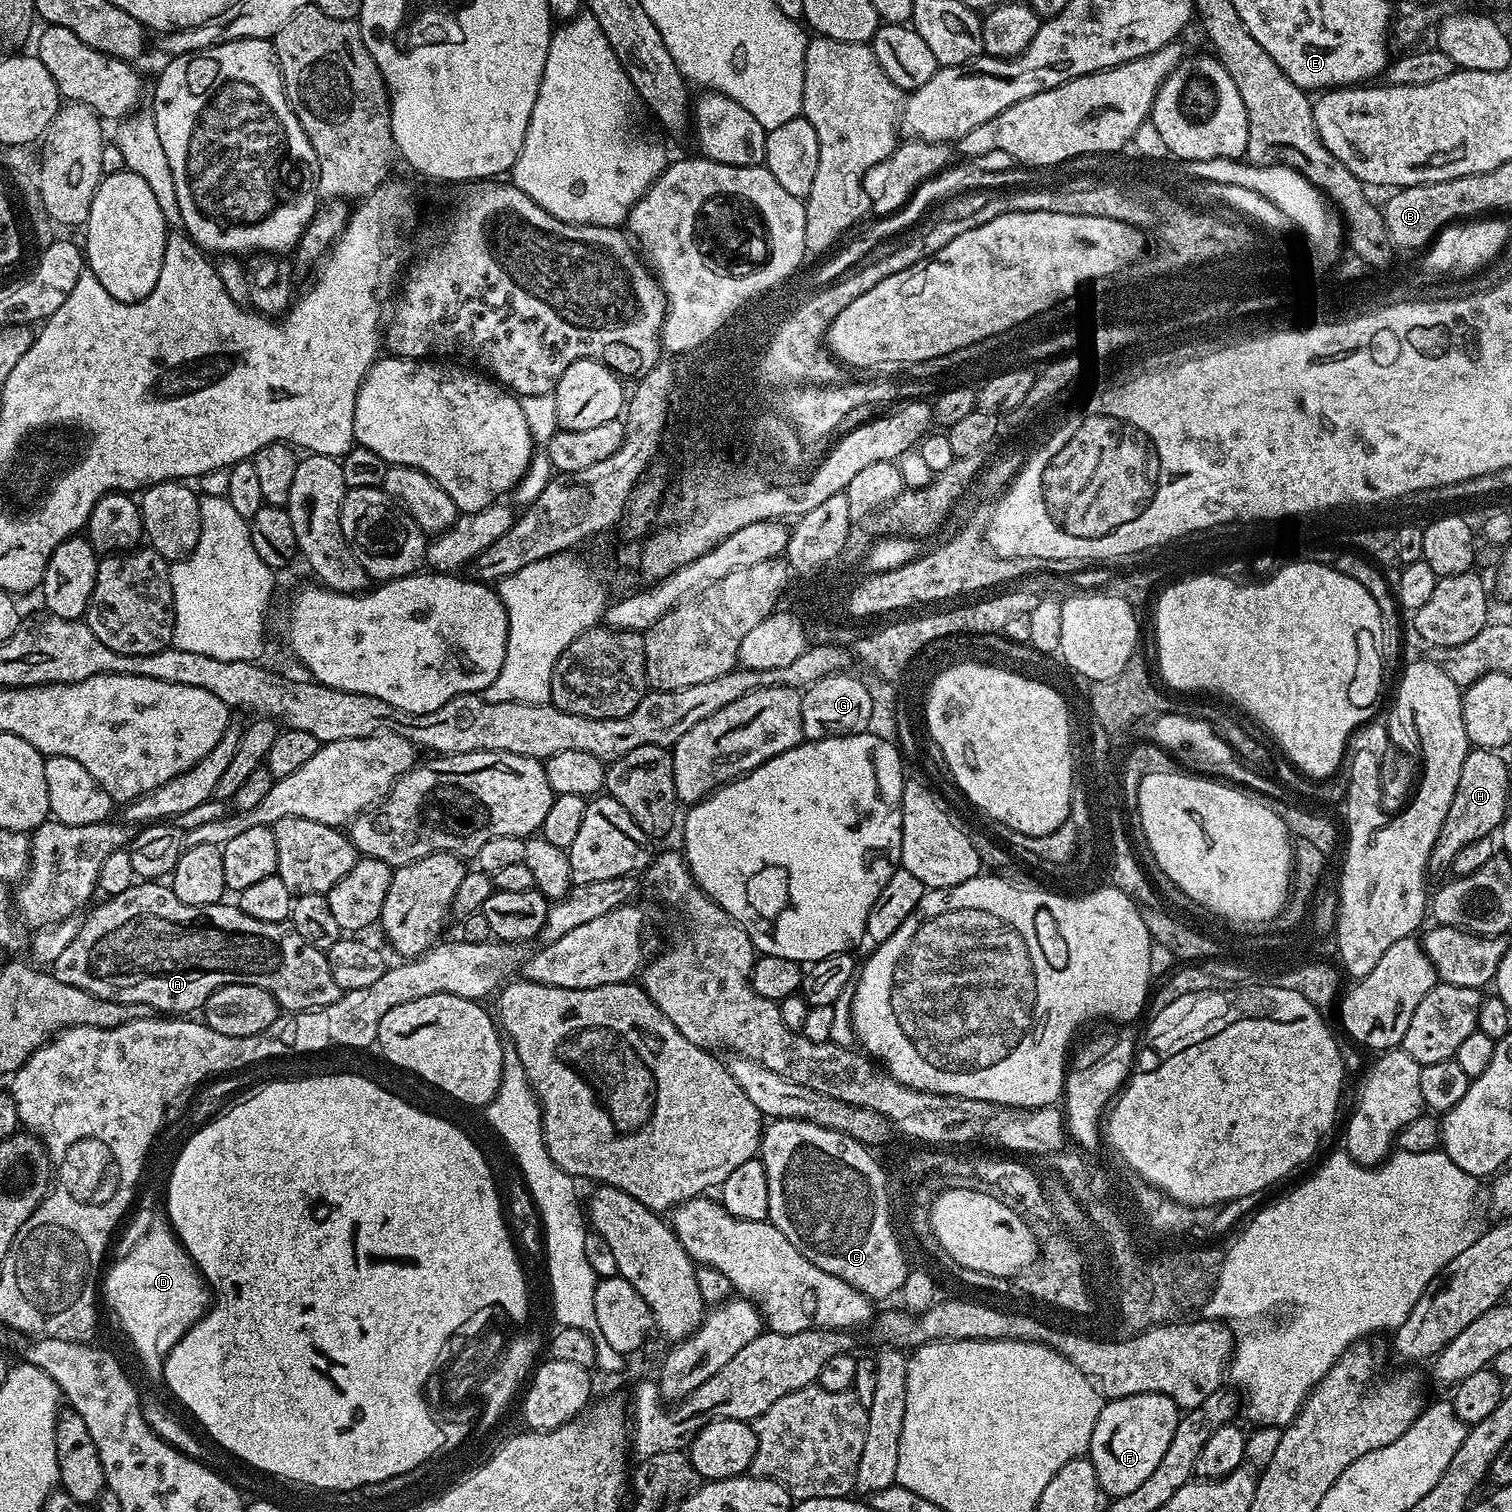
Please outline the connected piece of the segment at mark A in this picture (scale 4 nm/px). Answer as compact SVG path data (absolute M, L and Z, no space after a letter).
M137 882L132 885L130 890L122 890L122 894L107 897L82 923L77 927L74 938L70 942L70 946L66 946L66 950L62 950L62 954L58 954L56 961L50 965L50 971L53 976L58 978L58 982L66 982L66 986L78 986L82 990L86 990L90 994L94 994L98 998L106 998L114 1002L126 1002L127 1004L147 1004L149 1009L158 1011L160 1014L192 1014L195 1010L203 1009L204 1004L210 998L210 994L214 990L218 990L222 986L230 986L231 984L249 984L250 986L262 986L262 990L266 990L274 999L279 1002L281 1009L285 1013L301 1012L302 1010L314 1010L322 1006L330 1006L330 1002L338 1002L338 998L342 994L342 990L338 986L338 982L334 982L334 974L330 974L330 962L328 961L326 952L306 942L298 930L292 927L291 923L285 922L275 924L274 922L258 922L258 918L250 918L250 914L246 914L235 903L221 902L212 904L205 911L202 908L195 908L186 902L182 902L178 898L178 894L174 894L171 887L164 882Z

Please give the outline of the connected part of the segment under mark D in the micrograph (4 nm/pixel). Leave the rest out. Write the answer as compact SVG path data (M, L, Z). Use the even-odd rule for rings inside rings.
M152 1228L148 1240L128 1255L120 1268L107 1269L102 1280L102 1296L108 1299L122 1331L128 1335L134 1351L140 1355L148 1372L163 1373L164 1359L179 1340L202 1319L210 1307L210 1289L175 1232L169 1228Z

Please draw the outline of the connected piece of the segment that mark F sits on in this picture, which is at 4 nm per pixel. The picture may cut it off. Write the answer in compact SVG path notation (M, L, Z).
M1134 1394L1101 1403L1086 1456L1092 1461L1094 1474L1098 1474L1100 1490L1105 1497L1130 1494L1130 1490L1142 1486L1142 1482L1158 1470L1158 1462L1162 1462L1162 1454L1166 1454L1170 1438L1174 1438L1174 1430L1178 1430L1181 1415L1180 1407L1166 1398L1166 1394Z

